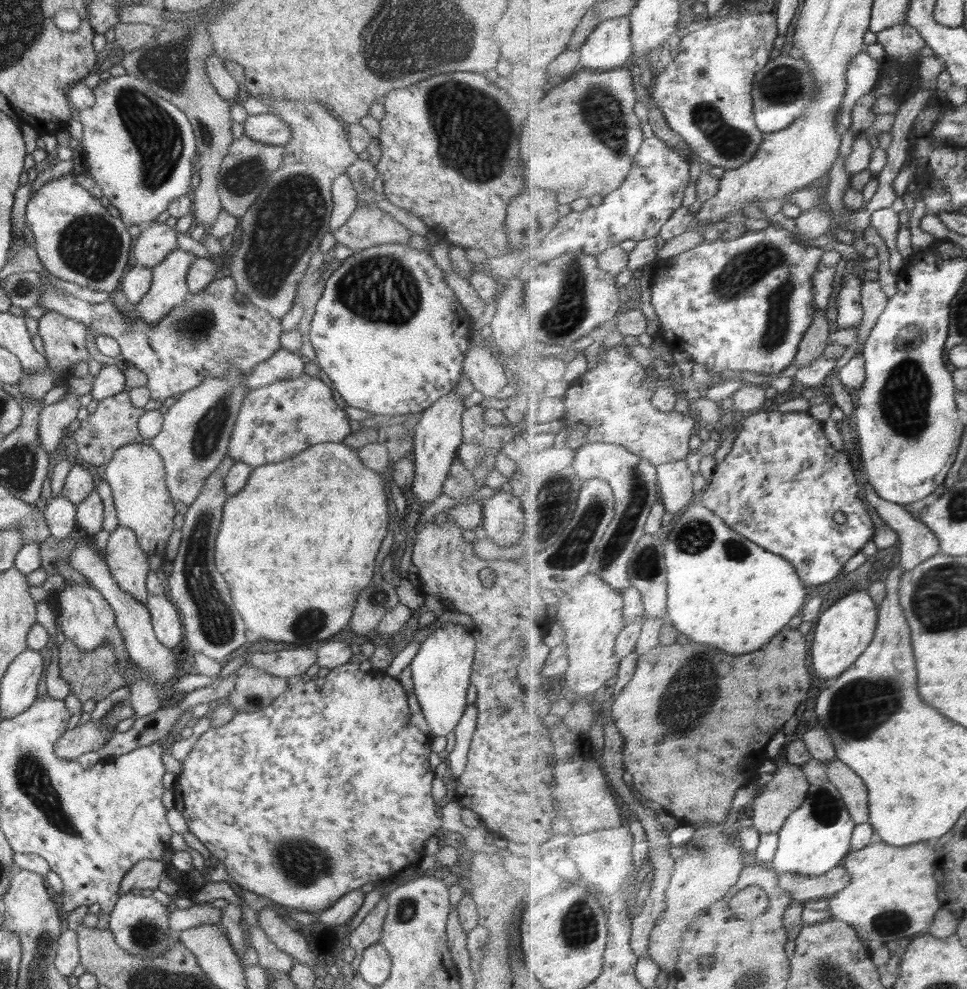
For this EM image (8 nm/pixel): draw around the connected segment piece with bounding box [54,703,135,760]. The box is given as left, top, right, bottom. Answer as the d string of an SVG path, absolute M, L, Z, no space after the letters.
M117 703L108 715L99 720L90 719L71 730L67 729L55 742L54 752L60 758L78 760L81 754L99 751L116 731L118 723L134 716L134 710L129 705Z

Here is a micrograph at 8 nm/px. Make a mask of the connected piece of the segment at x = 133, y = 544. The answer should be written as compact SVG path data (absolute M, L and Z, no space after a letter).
M118 525L110 533L103 554L112 577L116 577L120 588L132 594L140 603L146 604L146 577L150 564L138 544L136 533L128 527Z

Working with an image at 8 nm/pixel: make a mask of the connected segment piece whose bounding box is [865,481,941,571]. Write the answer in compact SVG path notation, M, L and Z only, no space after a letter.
M869 481L865 484L867 502L877 509L888 526L899 532L901 538L900 566L904 570L914 570L940 552L939 536L926 522L912 515L910 510L904 508L904 505L882 499Z

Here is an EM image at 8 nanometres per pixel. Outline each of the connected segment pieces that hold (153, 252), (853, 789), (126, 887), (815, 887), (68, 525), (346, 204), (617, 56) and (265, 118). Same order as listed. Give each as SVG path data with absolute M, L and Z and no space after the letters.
M166 223L148 224L142 227L131 254L134 255L138 265L153 269L164 260L168 253L179 248L177 241L179 235Z
M840 759L828 764L828 772L831 782L843 793L856 824L871 822L870 791L859 773Z
M140 859L132 868L124 875L120 884L119 895L130 893L133 888L150 890L158 889L158 883L162 878L168 864L163 860Z
M844 864L834 868L826 875L808 876L786 872L779 875L780 884L791 892L795 900L830 899L842 892L852 882L852 873Z
M52 497L52 500L48 502L44 510L46 524L56 540L66 538L74 527L78 526L76 509L77 506L64 497Z
M348 173L338 175L332 183L333 211L330 218L331 232L340 229L350 218L358 205L360 195L352 185L352 179Z
M628 17L604 21L579 50L582 69L614 70L632 61L635 50L634 31Z
M270 113L248 115L244 122L244 134L254 142L283 147L292 140L286 120Z

